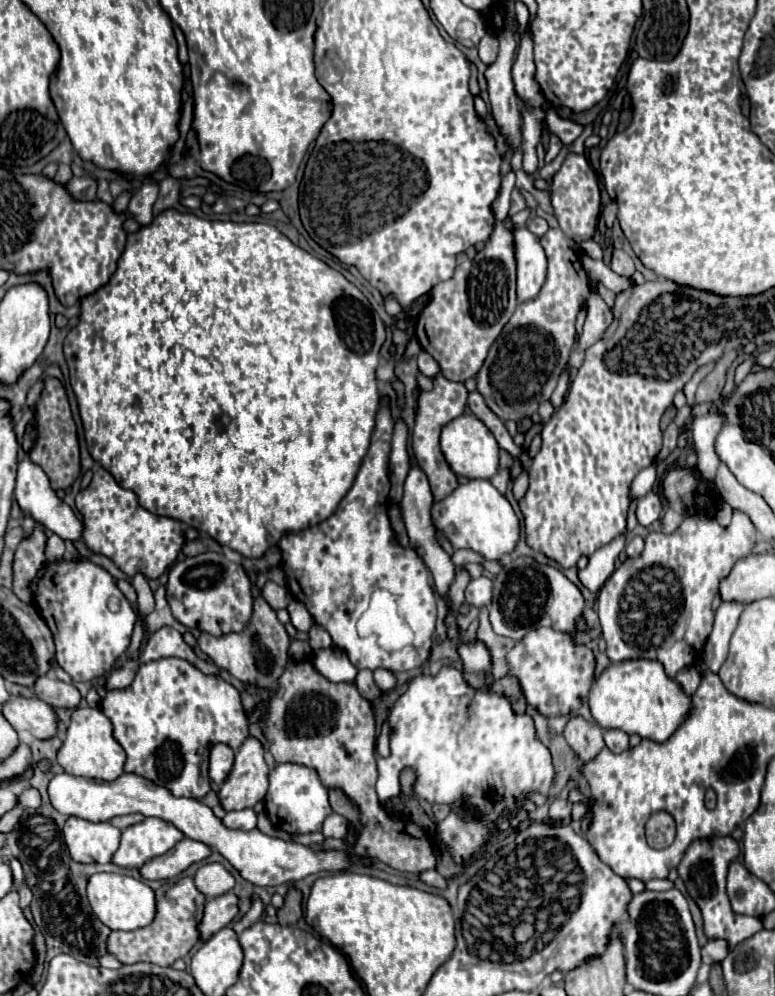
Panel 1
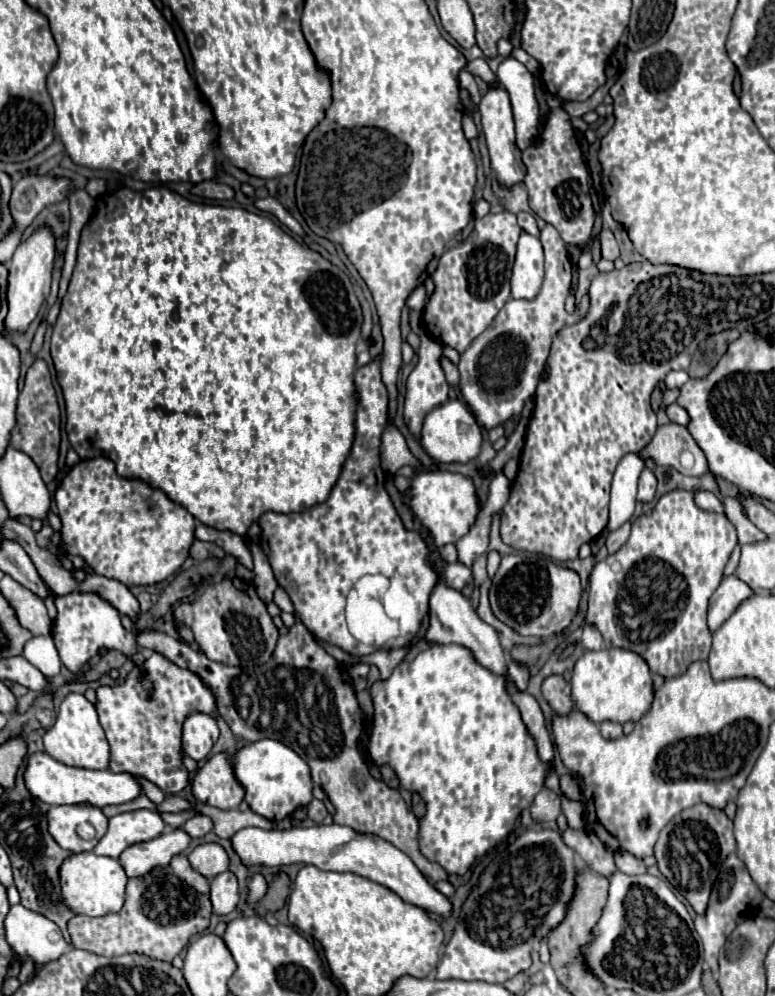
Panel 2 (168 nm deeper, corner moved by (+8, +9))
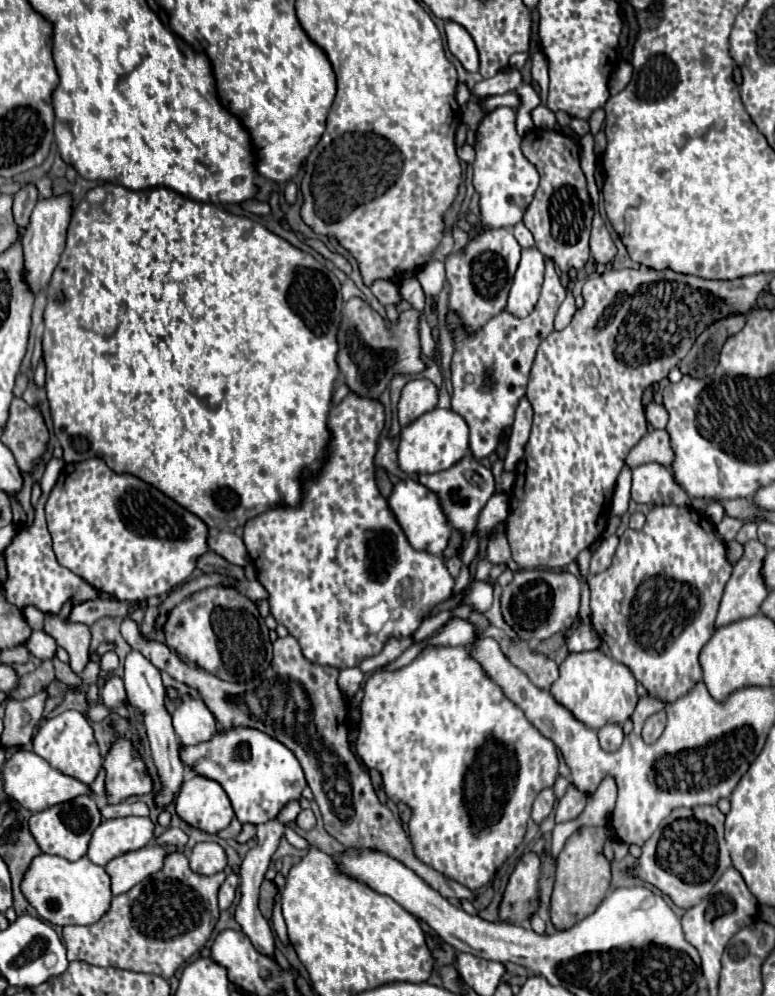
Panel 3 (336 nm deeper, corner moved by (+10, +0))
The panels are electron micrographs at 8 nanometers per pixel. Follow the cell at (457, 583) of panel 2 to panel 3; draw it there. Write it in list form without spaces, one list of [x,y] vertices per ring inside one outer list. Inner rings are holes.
[[[348,392],[348,396],[338,402],[336,406],[332,406],[330,410],[330,418],[328,418],[328,428],[332,432],[332,440],[330,440],[330,454],[328,454],[328,460],[320,472],[320,476],[316,480],[310,480],[306,482],[306,494],[304,494],[304,504],[300,508],[276,508],[276,510],[268,510],[268,512],[262,512],[258,514],[256,518],[248,520],[246,526],[244,526],[244,544],[248,548],[248,554],[250,554],[250,560],[256,568],[256,576],[258,580],[262,582],[262,586],[268,590],[268,602],[270,602],[270,610],[272,610],[272,616],[276,618],[278,624],[284,624],[288,628],[288,632],[300,642],[300,648],[304,652],[304,656],[310,660],[310,662],[316,662],[316,664],[322,664],[322,666],[334,666],[338,670],[342,668],[354,668],[358,666],[364,658],[370,658],[370,656],[376,656],[382,652],[384,644],[388,642],[388,638],[408,638],[414,634],[414,630],[424,622],[424,618],[432,612],[432,608],[440,602],[446,602],[450,596],[452,596],[452,588],[454,588],[454,578],[450,576],[448,568],[444,566],[444,560],[440,556],[434,556],[430,552],[420,552],[416,548],[412,548],[412,544],[408,542],[404,530],[400,528],[396,516],[392,514],[386,498],[382,498],[382,494],[378,492],[378,486],[376,486],[376,480],[374,480],[374,472],[376,472],[376,466],[374,466],[374,456],[378,452],[378,438],[384,430],[384,404],[376,398],[368,398],[368,396],[360,396],[356,392]],[[378,602],[388,602],[388,610],[390,610],[390,618],[388,622],[384,624],[384,628],[376,634],[376,636],[370,636],[366,634],[366,628],[358,622],[358,612],[362,608],[370,608],[370,606],[376,606]]]

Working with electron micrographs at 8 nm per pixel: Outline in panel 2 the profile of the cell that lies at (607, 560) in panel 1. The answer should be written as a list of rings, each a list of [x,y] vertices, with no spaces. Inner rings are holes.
[[[624,455],[613,475],[610,490],[610,521],[608,531],[618,529],[634,515],[636,509],[636,483],[644,469],[638,455]]]

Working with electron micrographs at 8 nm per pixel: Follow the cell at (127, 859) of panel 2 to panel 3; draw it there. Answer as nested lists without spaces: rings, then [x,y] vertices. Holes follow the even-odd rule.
[[[148,844],[140,850],[126,852],[106,864],[106,872],[112,880],[112,892],[124,894],[138,882],[142,882],[146,876],[158,872],[164,864],[166,850],[162,846]]]

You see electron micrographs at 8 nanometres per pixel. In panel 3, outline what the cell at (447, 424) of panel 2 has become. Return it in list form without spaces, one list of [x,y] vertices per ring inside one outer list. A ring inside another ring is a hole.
[[[434,408],[432,412],[422,414],[410,426],[402,428],[400,432],[400,446],[398,446],[398,464],[406,474],[434,474],[446,468],[452,468],[468,454],[468,424],[466,420],[456,414],[454,410]]]

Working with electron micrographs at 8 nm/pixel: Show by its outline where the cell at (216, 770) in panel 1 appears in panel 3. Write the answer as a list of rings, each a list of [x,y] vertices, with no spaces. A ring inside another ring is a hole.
[[[182,698],[172,718],[176,736],[184,748],[206,742],[216,734],[216,720],[200,698]]]

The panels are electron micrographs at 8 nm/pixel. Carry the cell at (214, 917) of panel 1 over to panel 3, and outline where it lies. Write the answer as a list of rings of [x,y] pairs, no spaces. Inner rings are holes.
[[[226,870],[226,880],[218,890],[218,906],[220,906],[220,910],[230,908],[230,904],[234,902],[234,896],[236,896],[236,888],[238,888],[238,876],[234,872]]]

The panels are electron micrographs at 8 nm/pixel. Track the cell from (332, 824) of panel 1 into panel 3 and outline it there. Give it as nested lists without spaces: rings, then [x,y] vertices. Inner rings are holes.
[[[302,810],[296,818],[296,824],[302,828],[302,830],[312,830],[316,826],[316,816],[312,810]]]

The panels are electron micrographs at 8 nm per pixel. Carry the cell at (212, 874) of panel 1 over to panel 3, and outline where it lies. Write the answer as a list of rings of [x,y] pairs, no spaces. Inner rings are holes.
[[[216,842],[196,844],[190,854],[190,868],[202,876],[214,876],[226,868],[226,854]]]

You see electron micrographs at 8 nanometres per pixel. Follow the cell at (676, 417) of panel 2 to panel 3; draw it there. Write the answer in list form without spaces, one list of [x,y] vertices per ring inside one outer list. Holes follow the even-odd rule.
[[[652,402],[650,406],[646,406],[646,420],[654,426],[654,428],[666,428],[668,424],[668,412],[662,404]]]

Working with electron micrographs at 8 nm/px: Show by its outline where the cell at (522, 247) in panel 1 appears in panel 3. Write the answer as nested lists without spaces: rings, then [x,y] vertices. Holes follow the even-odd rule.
[[[524,248],[522,260],[514,274],[514,282],[508,296],[506,310],[518,318],[524,318],[532,312],[538,302],[540,286],[544,276],[544,256],[538,248]]]

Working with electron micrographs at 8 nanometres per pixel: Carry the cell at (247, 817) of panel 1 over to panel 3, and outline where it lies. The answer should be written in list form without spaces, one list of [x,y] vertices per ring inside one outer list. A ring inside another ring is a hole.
[[[168,828],[168,830],[156,840],[156,844],[160,844],[160,846],[168,846],[168,844],[172,844],[172,846],[184,846],[186,842],[188,842],[188,834],[182,832],[180,828]]]

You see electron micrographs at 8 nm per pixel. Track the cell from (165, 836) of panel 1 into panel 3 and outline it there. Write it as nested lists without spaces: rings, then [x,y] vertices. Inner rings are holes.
[[[130,816],[102,820],[102,824],[92,834],[88,858],[98,866],[106,866],[116,856],[144,848],[152,838],[154,824],[150,818]]]

